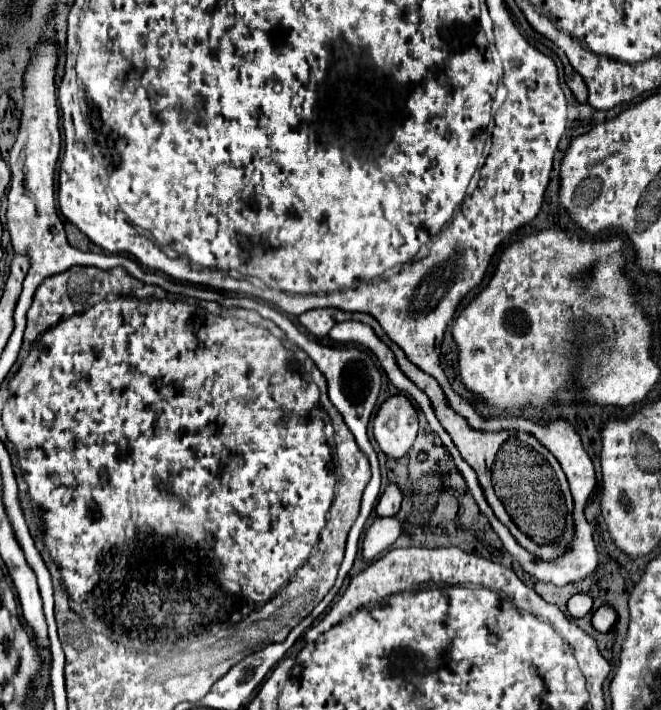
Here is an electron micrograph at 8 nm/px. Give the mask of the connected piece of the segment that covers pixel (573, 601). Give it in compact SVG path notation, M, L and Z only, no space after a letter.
M577 593L567 601L567 609L569 609L571 617L575 617L575 619L585 617L591 611L591 605L593 605L593 599L583 593Z

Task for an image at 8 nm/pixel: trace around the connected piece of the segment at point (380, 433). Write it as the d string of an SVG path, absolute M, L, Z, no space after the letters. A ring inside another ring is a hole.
M405 395L387 397L373 421L379 449L393 459L403 457L417 437L417 411Z

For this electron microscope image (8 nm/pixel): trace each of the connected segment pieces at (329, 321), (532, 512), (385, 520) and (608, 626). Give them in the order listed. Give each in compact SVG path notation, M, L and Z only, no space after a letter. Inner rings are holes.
M313 309L305 311L299 315L299 321L315 335L315 337L325 337L329 329L335 325L333 309Z
M523 433L523 439L517 435L509 437L497 457L495 457L495 469L493 469L493 487L497 497L503 501L507 513L511 519L517 523L517 527L533 537L537 543L547 543L559 537L563 523L565 523L562 532L561 541L565 541L562 555L570 546L575 532L572 512L573 498L569 490L569 484L561 465L537 439L529 433ZM564 495L564 499L563 499ZM565 505L567 509L565 509ZM565 513L567 517L565 518Z
M375 517L371 527L365 531L363 537L363 557L367 561L377 559L381 553L385 553L393 541L401 535L401 521L393 517Z
M611 605L599 607L599 609L595 611L595 615L593 615L593 627L595 627L597 631L603 631L603 633L611 631L613 625L615 625L615 621L617 621L617 611L615 611Z

